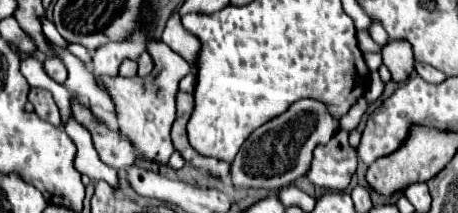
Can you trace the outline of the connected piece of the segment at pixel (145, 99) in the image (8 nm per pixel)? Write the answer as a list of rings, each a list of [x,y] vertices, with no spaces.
[[[163,41],[149,43],[149,55],[155,61],[155,69],[147,77],[113,77],[107,79],[107,91],[115,101],[117,107],[117,119],[119,119],[119,133],[125,135],[135,149],[139,151],[139,157],[167,163],[173,153],[171,143],[171,123],[175,121],[175,95],[179,91],[179,81],[191,71],[189,63],[171,51]]]

